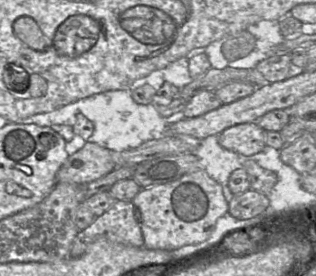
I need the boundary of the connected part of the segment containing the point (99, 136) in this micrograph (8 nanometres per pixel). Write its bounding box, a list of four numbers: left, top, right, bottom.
[18,90,185,152]

